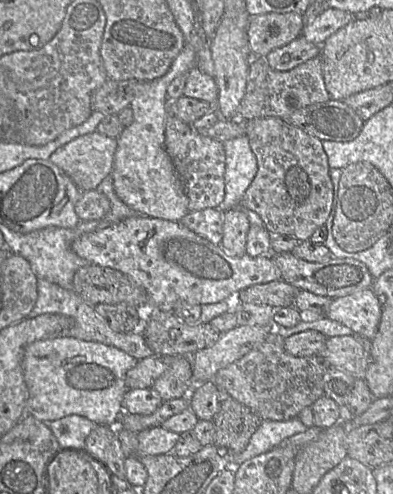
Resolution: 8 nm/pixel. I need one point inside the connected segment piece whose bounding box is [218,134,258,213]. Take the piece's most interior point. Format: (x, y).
(241, 167)

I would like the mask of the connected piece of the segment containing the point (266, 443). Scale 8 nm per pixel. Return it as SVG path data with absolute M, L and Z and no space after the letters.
M298 416L286 421L262 420L245 450L230 459L230 467L228 469L233 469L234 471L235 467L242 462L272 450L283 440L297 433L305 432L307 429Z

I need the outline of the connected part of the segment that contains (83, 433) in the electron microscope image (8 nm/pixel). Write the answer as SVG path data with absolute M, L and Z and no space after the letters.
M77 414L44 423L56 437L60 449L85 447L86 437L99 425Z

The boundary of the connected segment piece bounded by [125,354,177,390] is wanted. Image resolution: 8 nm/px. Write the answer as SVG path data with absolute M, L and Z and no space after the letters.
M152 354L137 361L125 377L127 390L151 388L154 381L170 366L172 358L177 356Z

